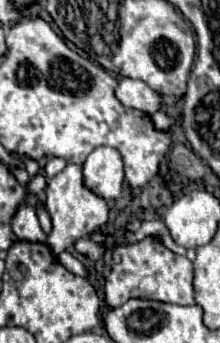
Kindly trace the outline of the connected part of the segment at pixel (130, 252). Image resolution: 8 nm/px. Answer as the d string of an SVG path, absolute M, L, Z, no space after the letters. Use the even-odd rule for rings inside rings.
M147 236L141 242L115 246L111 258L111 272L105 282L105 300L111 308L117 308L129 298L191 306L195 302L193 264L187 260L187 256L173 254L169 248L165 248L157 236Z

